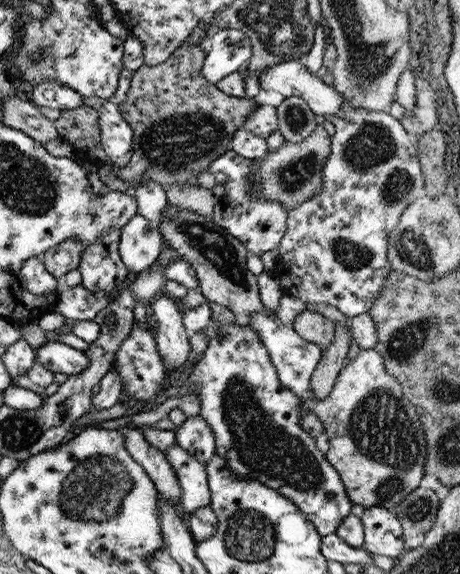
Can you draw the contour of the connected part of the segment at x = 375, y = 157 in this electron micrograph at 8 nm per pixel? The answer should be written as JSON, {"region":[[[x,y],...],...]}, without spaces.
{"region":[[[303,60],[273,65],[257,77],[263,90],[276,90],[287,98],[302,98],[317,111],[318,116],[324,116],[335,125],[335,134],[331,137],[332,154],[324,167],[323,187],[317,191],[315,197],[302,202],[288,213],[285,235],[276,248],[281,259],[273,272],[281,285],[282,294],[300,299],[305,306],[330,304],[347,318],[369,312],[375,299],[379,297],[379,288],[392,271],[387,260],[387,236],[401,222],[404,210],[419,198],[427,196],[418,148],[401,121],[388,111],[348,107],[345,97],[332,85],[327,85],[311,73]]]}

